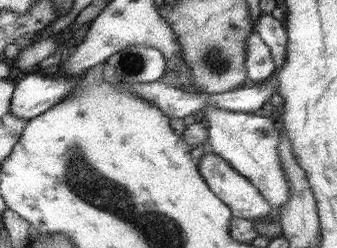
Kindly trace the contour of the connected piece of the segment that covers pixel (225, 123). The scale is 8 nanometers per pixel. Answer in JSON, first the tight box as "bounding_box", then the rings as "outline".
{"bounding_box":[204,107,289,211],"outline":[[[206,107],[204,112],[205,119],[209,121],[208,150],[221,156],[235,171],[249,179],[271,208],[278,211],[283,204],[287,204],[289,187],[279,155],[280,135],[273,118],[253,113],[233,113],[218,107]]]}

